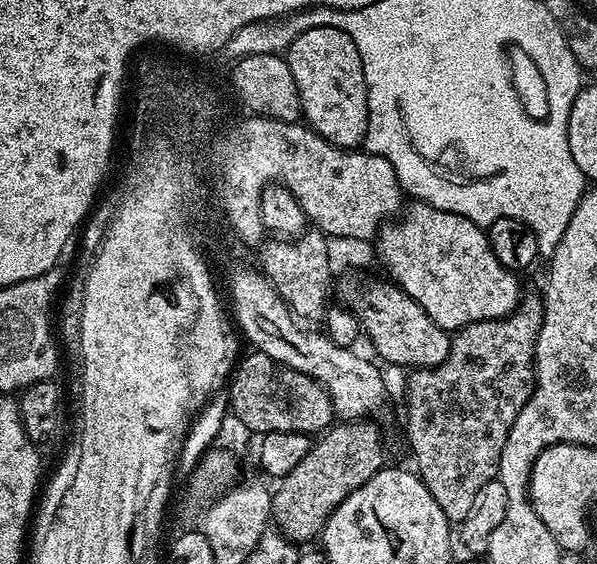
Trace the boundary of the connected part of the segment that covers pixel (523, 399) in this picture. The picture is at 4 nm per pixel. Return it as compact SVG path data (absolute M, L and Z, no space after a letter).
M522 295L520 304L509 316L475 322L460 329L450 339L447 358L439 366L408 373L409 389L405 392L405 400L409 405L405 412L409 415L409 448L417 462L415 471L450 522L465 520L467 514L471 514L475 494L479 494L487 482L498 479L497 467L507 434L511 434L511 426L531 398L537 382L537 339L544 313L545 301L540 295Z

